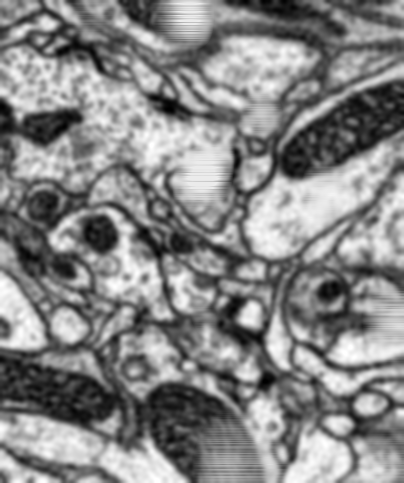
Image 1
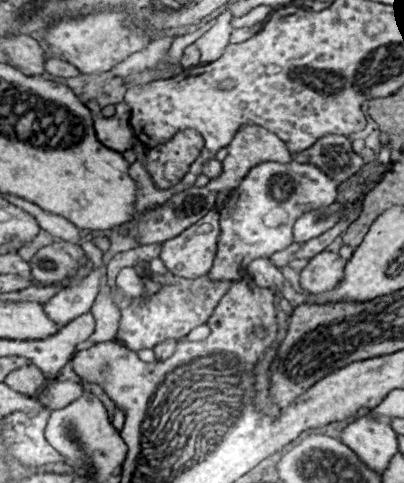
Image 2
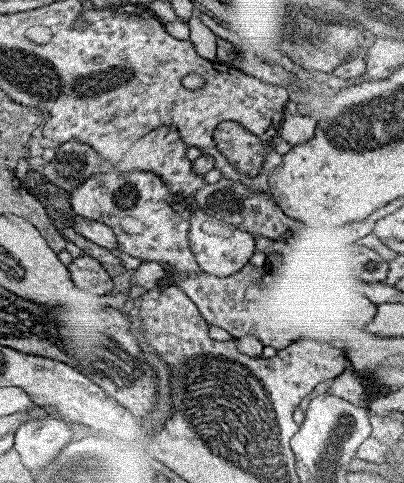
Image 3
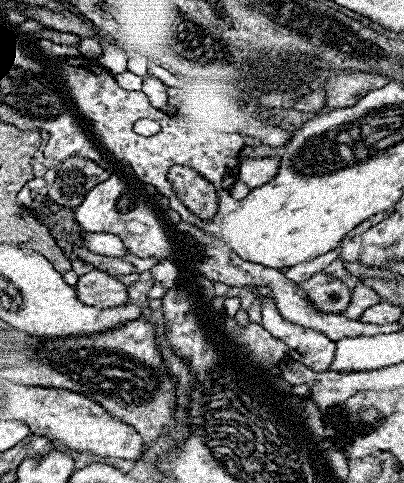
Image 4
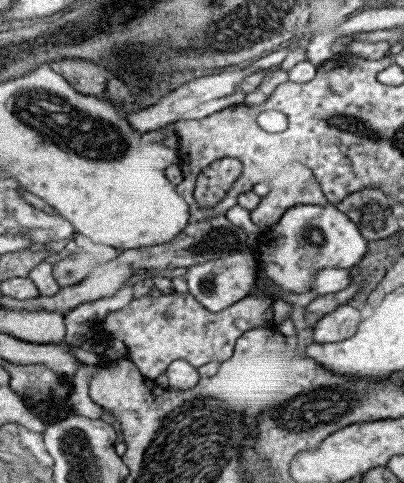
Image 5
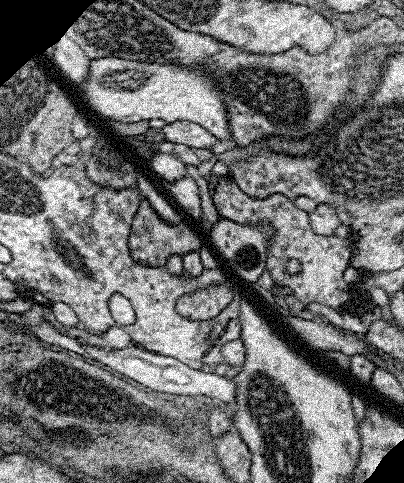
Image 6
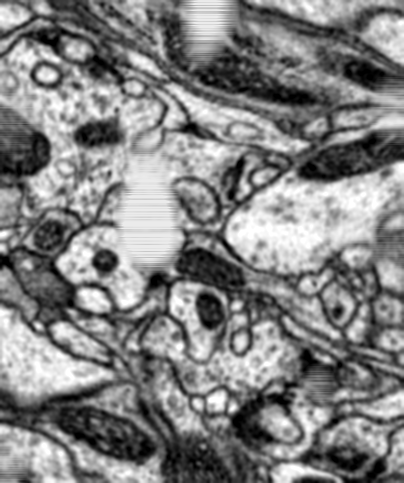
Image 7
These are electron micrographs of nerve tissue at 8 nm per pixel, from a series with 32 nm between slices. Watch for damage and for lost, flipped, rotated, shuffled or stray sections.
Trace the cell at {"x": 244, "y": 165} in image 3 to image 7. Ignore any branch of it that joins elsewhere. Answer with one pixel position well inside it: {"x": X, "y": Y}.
{"x": 201, "y": 201}

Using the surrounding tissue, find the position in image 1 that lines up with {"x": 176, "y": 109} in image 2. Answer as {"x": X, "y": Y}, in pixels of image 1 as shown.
{"x": 189, "y": 146}

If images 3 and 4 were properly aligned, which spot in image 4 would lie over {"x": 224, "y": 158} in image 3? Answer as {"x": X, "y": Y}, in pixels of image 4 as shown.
{"x": 178, "y": 203}

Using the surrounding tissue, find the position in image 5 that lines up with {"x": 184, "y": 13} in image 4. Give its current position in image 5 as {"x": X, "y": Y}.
{"x": 252, "y": 0}

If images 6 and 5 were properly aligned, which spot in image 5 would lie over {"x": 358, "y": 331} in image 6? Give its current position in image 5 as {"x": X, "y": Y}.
{"x": 72, "y": 312}

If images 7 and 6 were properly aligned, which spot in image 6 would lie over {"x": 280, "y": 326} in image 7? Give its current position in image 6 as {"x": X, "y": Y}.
{"x": 308, "y": 307}

